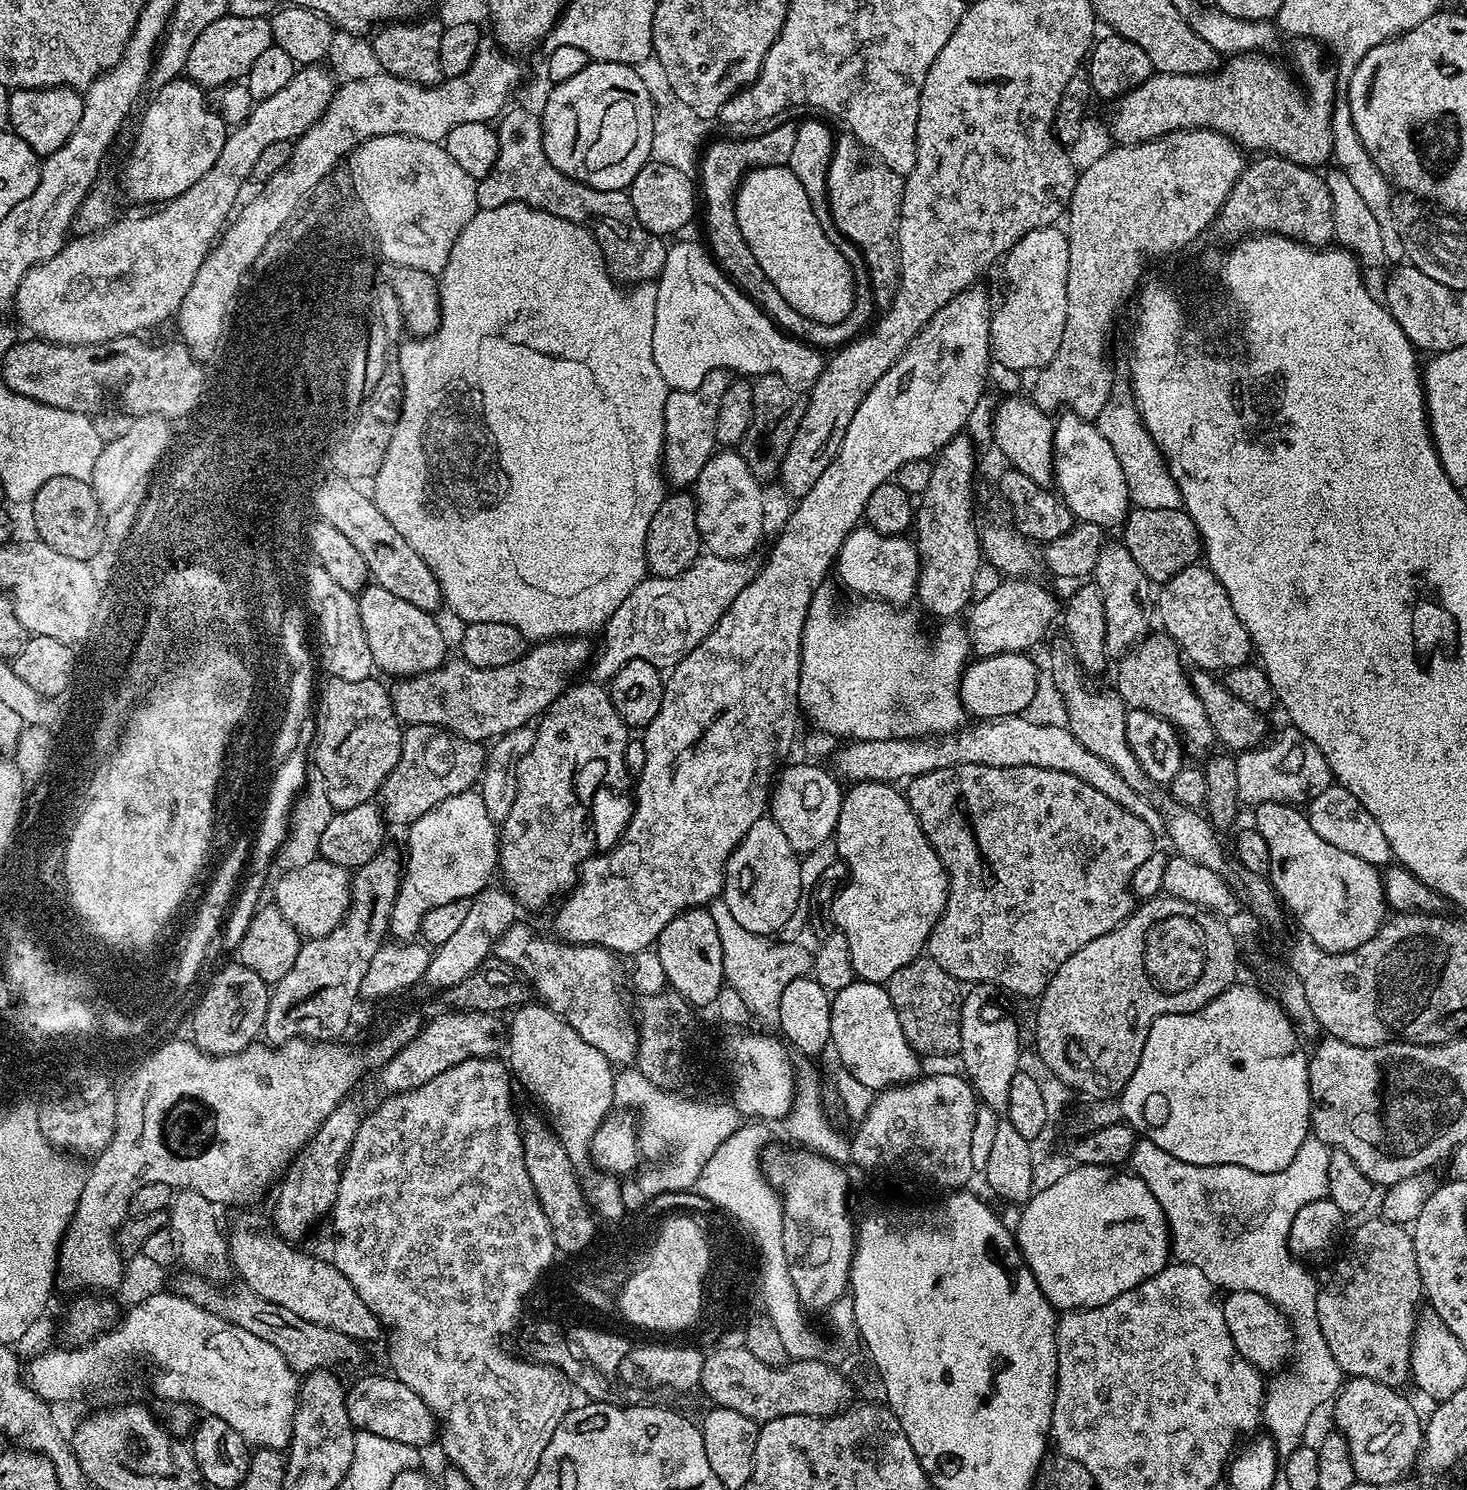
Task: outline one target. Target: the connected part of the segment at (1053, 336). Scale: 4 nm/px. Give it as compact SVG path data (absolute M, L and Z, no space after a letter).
M1049 226L1030 230L1030 234L1018 241L1003 257L1004 280L1008 283L1008 297L993 311L990 322L990 356L1004 368L1024 372L1027 368L1039 370L1054 358L1058 342L1062 342L1062 330L1066 327L1066 270L1070 270L1070 246L1068 233L1063 227Z

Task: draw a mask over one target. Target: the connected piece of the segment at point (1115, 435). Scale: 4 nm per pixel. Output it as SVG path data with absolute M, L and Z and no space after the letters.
M1117 383L1108 395L1106 406L1102 406L1096 415L1095 426L1110 442L1118 463L1122 465L1122 474L1126 474L1128 499L1137 508L1178 508L1181 507L1180 491L1174 478L1168 473L1168 463L1164 461L1164 453L1150 438L1146 426L1136 409L1136 401L1127 383Z

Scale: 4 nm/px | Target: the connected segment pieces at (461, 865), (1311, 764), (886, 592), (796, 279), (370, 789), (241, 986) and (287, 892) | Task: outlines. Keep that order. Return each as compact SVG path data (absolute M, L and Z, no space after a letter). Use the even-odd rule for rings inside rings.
M479 791L454 794L438 802L432 810L412 822L407 832L408 852L406 848L398 898L390 918L391 935L400 942L408 942L420 936L422 918L434 910L434 906L446 906L446 902L472 898L483 891L492 880L492 872L494 876L498 868L498 824L490 818L490 814L486 814L486 802L482 802Z
M1284 728L1266 743L1237 755L1235 769L1241 805L1255 808L1260 804L1274 801L1302 804L1331 787L1332 771L1318 746L1297 728Z
M858 526L842 542L840 553L834 561L834 572L852 592L861 597L883 600L893 606L908 606L913 603L916 583L920 577L920 556L915 543L904 536L883 536L878 530Z
M783 164L749 170L736 191L736 221L750 254L774 282L778 294L816 320L840 320L854 306L854 278L846 258L826 238L796 174Z
M373 678L362 682L346 682L325 679L324 689L321 692L319 689L318 699L314 704L316 738L312 741L310 756L314 761L315 771L316 768L320 771L319 779L330 798L332 807L338 812L369 803L381 791L387 776L398 765L399 756L402 755L405 729L392 708L389 689L383 688L378 680Z
M233 962L222 967L207 981L191 1011L193 1043L212 1055L238 1053L248 1048L263 1031L269 998L269 985L244 964Z
M318 858L306 866L298 866L298 870L284 872L281 877L276 884L274 906L282 910L284 917L295 926L301 937L325 936L342 922L352 898L349 869Z

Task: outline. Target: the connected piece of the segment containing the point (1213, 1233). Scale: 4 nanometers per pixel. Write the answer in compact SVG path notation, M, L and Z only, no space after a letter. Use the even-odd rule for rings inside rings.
M1143 1138L1137 1139L1130 1161L1131 1171L1140 1176L1146 1186L1150 1186L1150 1194L1158 1198L1158 1206L1162 1206L1166 1214L1170 1252L1179 1263L1198 1266L1198 1270L1202 1270L1202 1274L1206 1274L1208 1281L1217 1289L1262 1294L1275 1308L1279 1308L1290 1318L1295 1348L1292 1373L1285 1378L1284 1384L1267 1385L1262 1405L1263 1427L1268 1427L1267 1435L1276 1445L1276 1451L1281 1457L1290 1455L1295 1448L1300 1447L1312 1415L1328 1399L1329 1403L1339 1393L1346 1380L1344 1371L1334 1360L1334 1355L1322 1336L1322 1330L1319 1329L1316 1317L1318 1283L1316 1284L1315 1278L1307 1272L1308 1268L1291 1254L1288 1247L1288 1231L1295 1212L1307 1203L1327 1197L1329 1166L1330 1149L1327 1144L1315 1138L1304 1140L1302 1146L1298 1146L1298 1154L1294 1154L1294 1162L1290 1162L1290 1166L1270 1174L1246 1170L1233 1164L1194 1166L1190 1162L1174 1158L1174 1154L1166 1154L1166 1150L1158 1150L1154 1142Z

